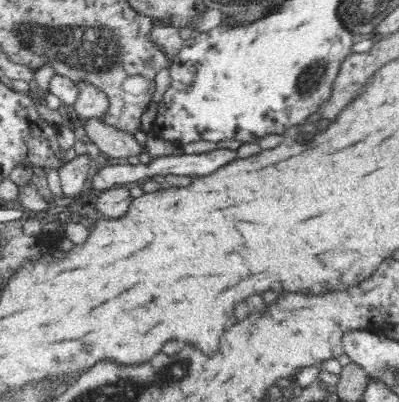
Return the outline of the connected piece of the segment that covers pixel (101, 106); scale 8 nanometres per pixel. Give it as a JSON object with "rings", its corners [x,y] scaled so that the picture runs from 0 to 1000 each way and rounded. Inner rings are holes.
{"rings":[[[190,201],[195,249],[183,259],[185,271],[208,299],[256,294],[273,274],[271,239],[238,211],[213,201]]]}

